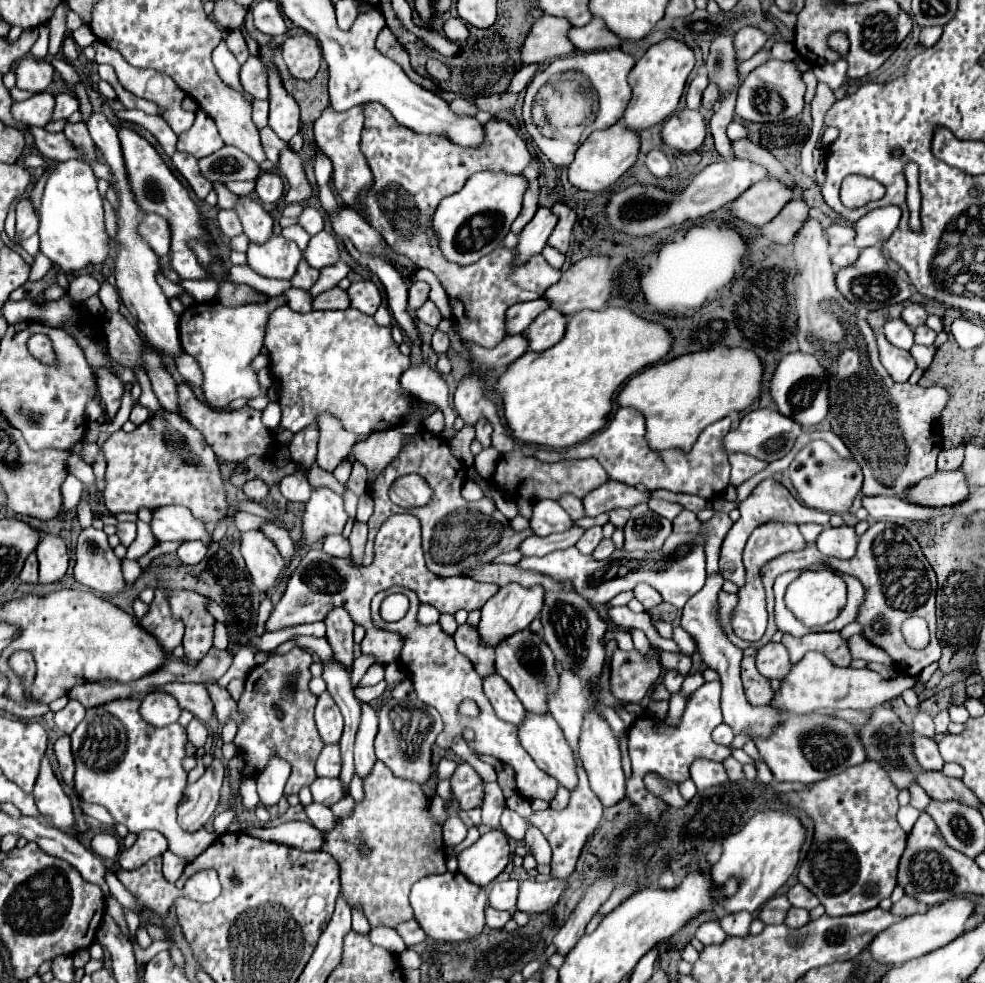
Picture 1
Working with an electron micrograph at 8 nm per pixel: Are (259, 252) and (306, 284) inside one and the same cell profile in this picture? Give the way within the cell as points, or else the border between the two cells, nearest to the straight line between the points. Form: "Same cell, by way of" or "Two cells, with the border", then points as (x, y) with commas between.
Two cells, with the border (290, 280), (291, 277), (297, 272), (299, 261), (301, 261), (301, 259), (303, 258)

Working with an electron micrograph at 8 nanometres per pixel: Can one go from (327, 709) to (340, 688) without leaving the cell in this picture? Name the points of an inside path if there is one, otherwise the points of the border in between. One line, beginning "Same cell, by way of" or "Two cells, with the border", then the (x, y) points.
Two cells, with the border (327, 690), (330, 691), (331, 697), (339, 706), (339, 709), (341, 710), (341, 713), (344, 717), (344, 731), (339, 742)

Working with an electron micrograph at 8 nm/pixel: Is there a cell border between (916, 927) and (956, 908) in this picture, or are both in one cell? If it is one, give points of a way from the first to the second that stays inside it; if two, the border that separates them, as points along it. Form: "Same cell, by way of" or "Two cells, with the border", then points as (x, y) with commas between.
Same cell, by way of (937, 920)

